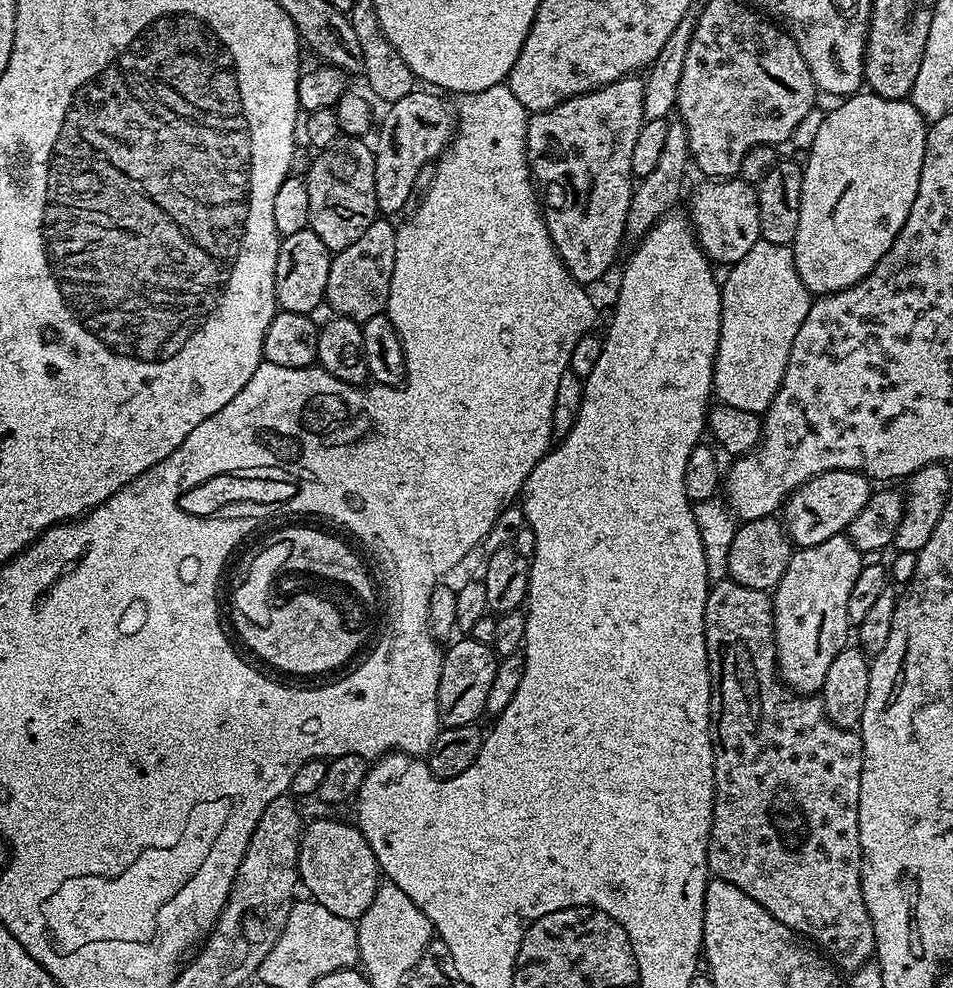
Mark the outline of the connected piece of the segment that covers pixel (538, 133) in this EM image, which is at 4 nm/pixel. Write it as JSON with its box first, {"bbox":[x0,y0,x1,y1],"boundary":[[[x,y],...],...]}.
{"bbox":[526,75,646,286],"boundary":[[[639,75],[624,76],[621,80],[610,82],[606,86],[594,89],[593,92],[578,94],[568,100],[564,100],[558,106],[550,110],[531,113],[528,117],[528,129],[526,130],[526,146],[528,147],[528,167],[532,170],[532,178],[536,185],[540,211],[544,214],[544,221],[548,227],[550,238],[556,247],[556,253],[560,255],[560,261],[566,266],[566,270],[574,279],[585,286],[592,286],[595,280],[600,280],[612,268],[616,255],[620,252],[620,243],[625,243],[626,214],[630,210],[634,177],[630,166],[630,154],[634,154],[634,141],[638,138],[638,130],[642,130],[646,119],[644,111],[644,80]]]}

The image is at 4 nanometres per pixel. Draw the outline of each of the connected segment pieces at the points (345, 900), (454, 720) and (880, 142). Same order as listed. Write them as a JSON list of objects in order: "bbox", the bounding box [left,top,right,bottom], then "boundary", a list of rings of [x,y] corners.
[{"bbox":[298,820,382,921],"boundary":[[[316,820],[307,825],[304,835],[300,837],[300,853],[298,854],[298,870],[300,871],[300,884],[308,887],[307,895],[311,899],[336,914],[340,918],[359,921],[362,914],[374,902],[376,888],[382,882],[380,865],[376,863],[374,850],[366,842],[355,823],[343,824],[340,820]]]},{"bbox":[438,638,498,728],"boundary":[[[471,638],[460,639],[447,645],[448,652],[446,648],[443,653],[442,674],[438,678],[440,723],[446,728],[476,724],[479,716],[485,715],[486,698],[490,694],[498,663],[491,644],[483,644]]]},{"bbox":[790,90,929,297],"boundary":[[[861,90],[841,99],[837,104],[840,105],[833,112],[829,111],[825,115],[822,127],[819,128],[818,134],[815,136],[811,148],[809,148],[810,158],[802,167],[804,177],[802,178],[798,230],[790,245],[794,254],[794,266],[798,270],[798,278],[802,278],[806,290],[813,297],[829,296],[838,290],[846,290],[850,286],[862,282],[862,278],[866,278],[866,274],[870,274],[870,270],[874,270],[874,266],[878,266],[882,254],[886,254],[886,250],[890,250],[890,246],[894,246],[894,238],[898,238],[898,234],[910,214],[910,206],[914,206],[914,198],[918,198],[918,182],[922,178],[922,162],[926,154],[926,138],[929,130],[929,125],[922,118],[922,114],[908,98],[891,100],[890,98],[882,98],[877,92]]]}]

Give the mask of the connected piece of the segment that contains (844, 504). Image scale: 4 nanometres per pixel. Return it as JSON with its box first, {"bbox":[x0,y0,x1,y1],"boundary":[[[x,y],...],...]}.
{"bbox":[782,470,873,549],"boundary":[[[830,470],[826,474],[818,474],[788,495],[782,509],[782,520],[787,527],[788,537],[797,549],[802,549],[818,546],[818,542],[826,542],[847,533],[850,522],[854,522],[858,512],[868,504],[873,491],[873,481],[862,472]]]}

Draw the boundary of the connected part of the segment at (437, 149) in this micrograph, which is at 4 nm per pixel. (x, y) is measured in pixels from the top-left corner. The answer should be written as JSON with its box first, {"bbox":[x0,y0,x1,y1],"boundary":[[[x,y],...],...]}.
{"bbox":[374,90,454,214],"boundary":[[[413,90],[406,94],[406,98],[398,98],[398,102],[388,104],[388,113],[381,124],[379,121],[378,131],[375,133],[374,194],[376,207],[384,214],[403,213],[404,203],[409,197],[418,170],[427,163],[439,160],[452,143],[454,112],[450,104],[443,100],[443,95],[435,91],[420,91]]]}

